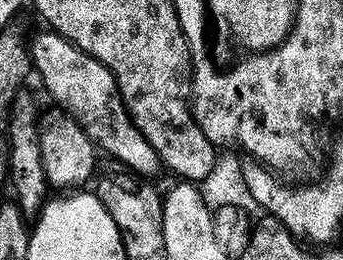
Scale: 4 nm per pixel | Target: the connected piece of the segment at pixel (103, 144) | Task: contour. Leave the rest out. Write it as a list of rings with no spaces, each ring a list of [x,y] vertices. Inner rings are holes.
[[[45,29],[42,35],[37,35],[31,39],[31,67],[41,78],[41,83],[53,94],[53,99],[58,108],[64,109],[85,128],[94,144],[102,152],[105,151],[113,159],[118,159],[122,163],[122,168],[136,173],[141,177],[153,177],[159,168],[159,160],[153,146],[143,137],[143,133],[133,123],[133,118],[129,116],[129,110],[125,107],[125,102],[121,100],[121,90],[117,87],[117,78],[95,57],[91,57],[83,49],[79,49],[70,39],[64,39],[52,29]]]

